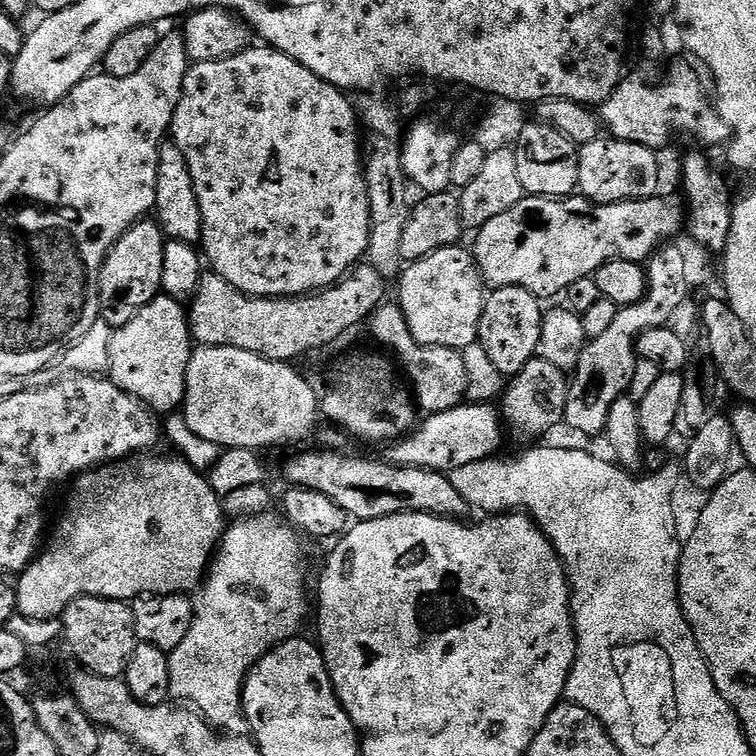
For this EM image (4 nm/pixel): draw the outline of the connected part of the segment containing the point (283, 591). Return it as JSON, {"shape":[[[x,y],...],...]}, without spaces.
{"shape":[[[270,516],[240,518],[234,522],[237,524],[227,525],[202,585],[204,597],[195,601],[196,617],[190,634],[186,634],[177,648],[171,649],[169,657],[172,696],[199,712],[213,728],[234,736],[249,731],[244,717],[244,683],[248,673],[271,648],[297,639],[308,616],[308,568],[300,561],[304,556],[301,537],[295,528],[279,519],[271,520]]]}

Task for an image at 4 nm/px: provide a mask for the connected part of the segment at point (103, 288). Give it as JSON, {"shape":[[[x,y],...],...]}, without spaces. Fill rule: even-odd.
{"shape":[[[155,219],[140,220],[110,250],[100,271],[100,310],[113,329],[121,328],[156,296],[161,295],[166,237]]]}

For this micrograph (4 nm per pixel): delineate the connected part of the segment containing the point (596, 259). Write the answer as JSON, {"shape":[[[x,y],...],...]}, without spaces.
{"shape":[[[573,194],[558,200],[545,196],[525,195],[514,210],[498,214],[486,222],[476,233],[474,255],[476,265],[489,289],[525,288],[538,298],[567,293],[568,287],[578,278],[595,276],[596,271],[611,260],[647,262],[657,248],[675,241],[686,224],[686,204],[679,195],[657,194],[648,200],[627,200],[617,204],[596,204],[584,196]]]}

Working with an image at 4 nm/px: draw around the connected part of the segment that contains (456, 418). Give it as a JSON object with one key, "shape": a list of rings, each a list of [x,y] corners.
{"shape":[[[465,402],[445,412],[431,413],[426,419],[417,423],[407,435],[387,445],[387,463],[397,464],[399,468],[425,468],[451,474],[474,462],[493,459],[504,444],[506,425],[501,409],[492,402]]]}

